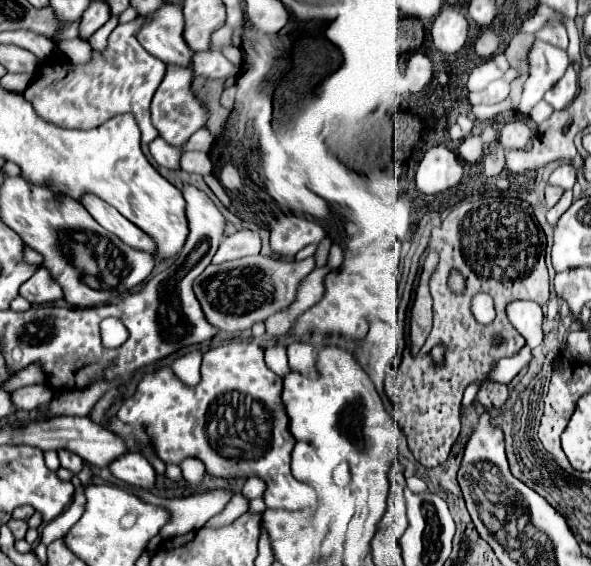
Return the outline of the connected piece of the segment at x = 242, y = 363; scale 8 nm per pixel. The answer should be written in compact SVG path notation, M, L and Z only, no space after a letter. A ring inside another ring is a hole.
M229 342L219 348L211 348L203 356L201 364L201 382L193 388L181 384L171 368L161 368L153 374L147 374L131 400L125 400L117 412L121 422L143 424L147 426L155 452L163 462L179 464L179 460L187 456L195 456L203 460L205 468L213 476L221 478L237 478L237 476L259 476L267 482L267 490L263 494L265 506L273 510L313 510L315 492L311 486L299 482L291 474L291 450L295 446L295 438L289 432L289 418L285 414L281 402L283 382L277 374L273 374L265 360L263 348L255 342Z

